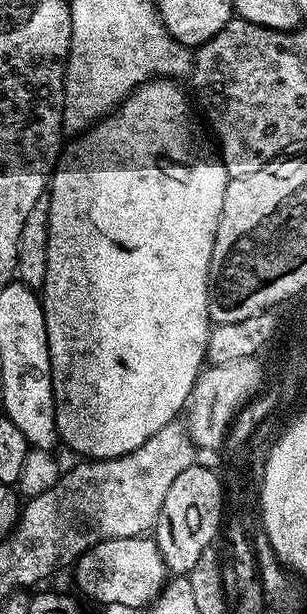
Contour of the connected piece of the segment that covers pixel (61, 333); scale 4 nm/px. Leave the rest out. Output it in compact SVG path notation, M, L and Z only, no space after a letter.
M159 77L150 79L147 83L139 85L133 93L125 99L122 106L117 111L109 114L104 119L98 120L89 131L77 136L74 143L63 150L58 165L50 176L50 186L48 188L48 198L50 200L50 212L48 213L48 273L46 283L40 289L42 308L44 309L44 321L46 322L46 332L48 333L48 353L50 354L50 372L52 373L52 385L54 386L54 420L58 426L58 434L61 442L67 443L78 457L86 459L111 459L120 457L124 453L132 453L132 449L140 449L152 433L160 433L164 425L175 422L183 414L184 408L190 401L190 394L194 388L194 382L198 380L198 374L202 372L204 360L206 359L206 346L210 336L210 310L208 309L208 281L210 280L210 262L212 261L212 249L216 241L216 225L220 221L220 209L224 209L224 193L228 176L226 167L222 164L219 152L216 150L212 139L206 136L207 128L202 128L198 124L198 119L194 116L194 111L190 108L190 99L177 87L175 80L170 77Z

